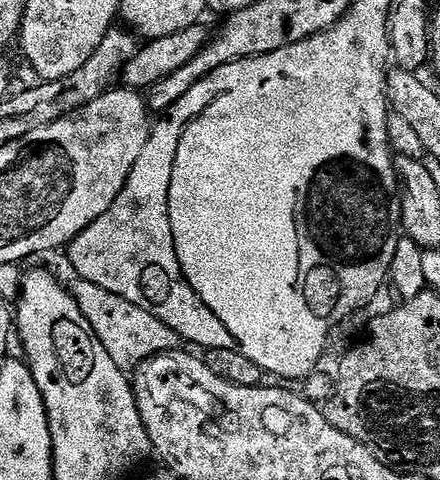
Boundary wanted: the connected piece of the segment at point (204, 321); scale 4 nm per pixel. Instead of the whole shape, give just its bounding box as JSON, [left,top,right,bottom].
[69,62,245,355]

